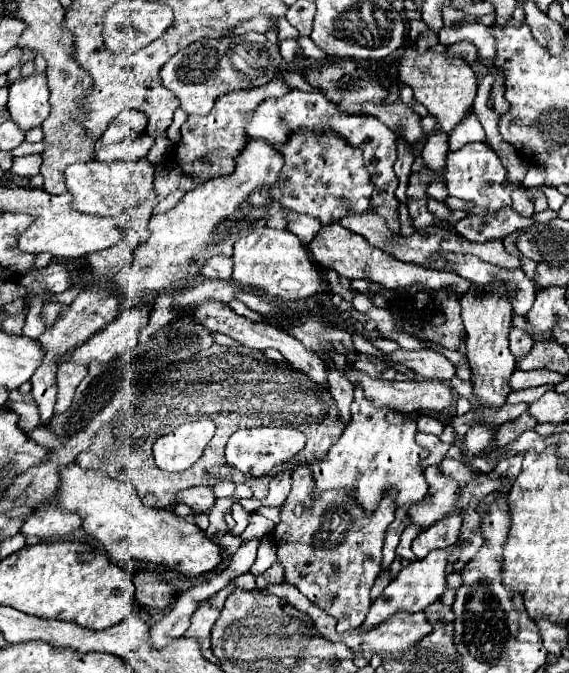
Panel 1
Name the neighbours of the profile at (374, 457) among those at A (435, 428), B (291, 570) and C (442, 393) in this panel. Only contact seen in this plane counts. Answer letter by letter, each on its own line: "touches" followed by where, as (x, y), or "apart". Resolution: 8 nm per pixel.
A: touches (415, 423)
B: touches (355, 498)
C: touches (382, 404)

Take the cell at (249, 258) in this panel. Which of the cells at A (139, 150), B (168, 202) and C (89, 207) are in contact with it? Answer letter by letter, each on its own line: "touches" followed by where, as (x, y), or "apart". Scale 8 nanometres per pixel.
A: apart
B: apart
C: apart

